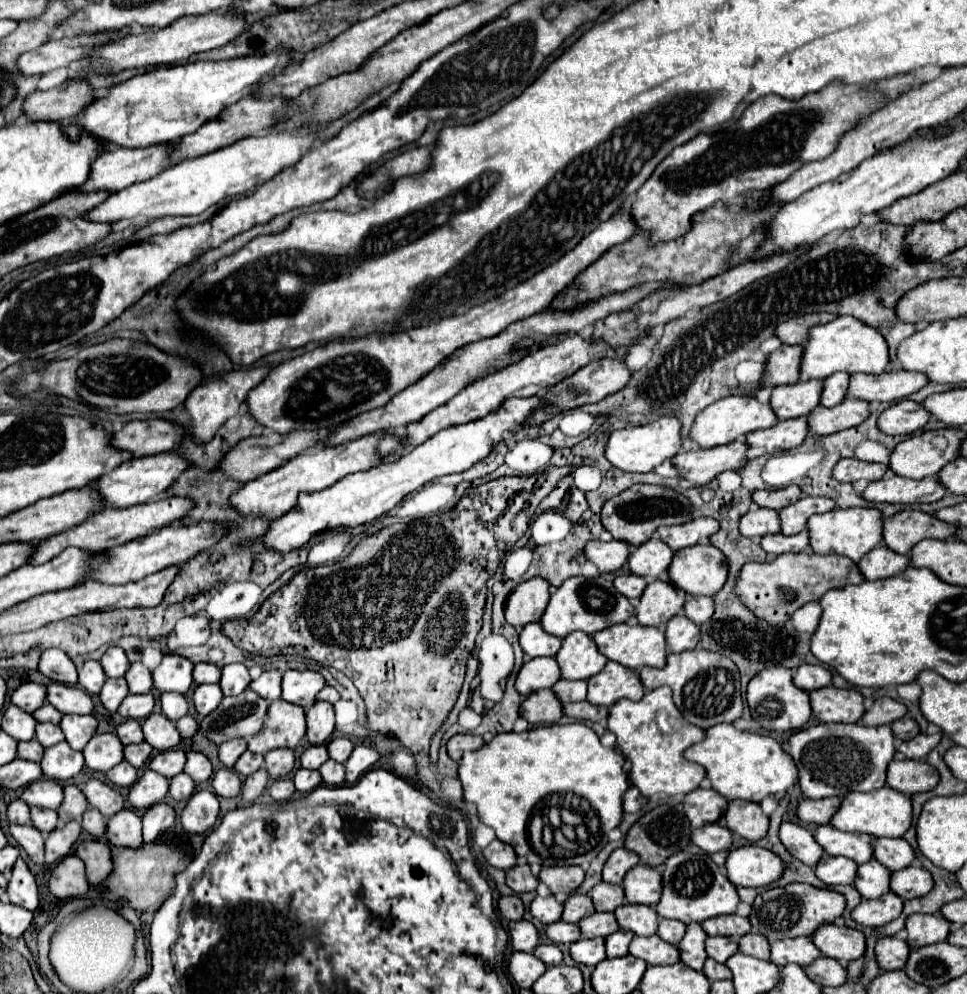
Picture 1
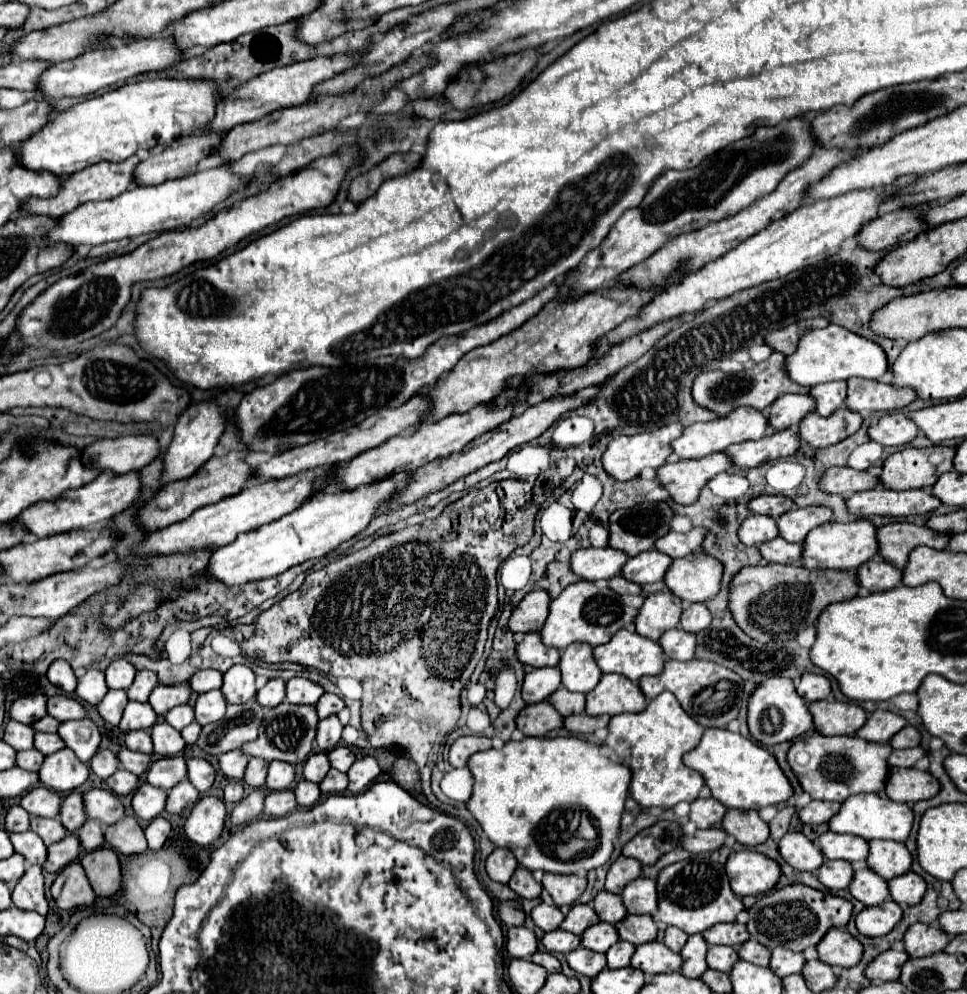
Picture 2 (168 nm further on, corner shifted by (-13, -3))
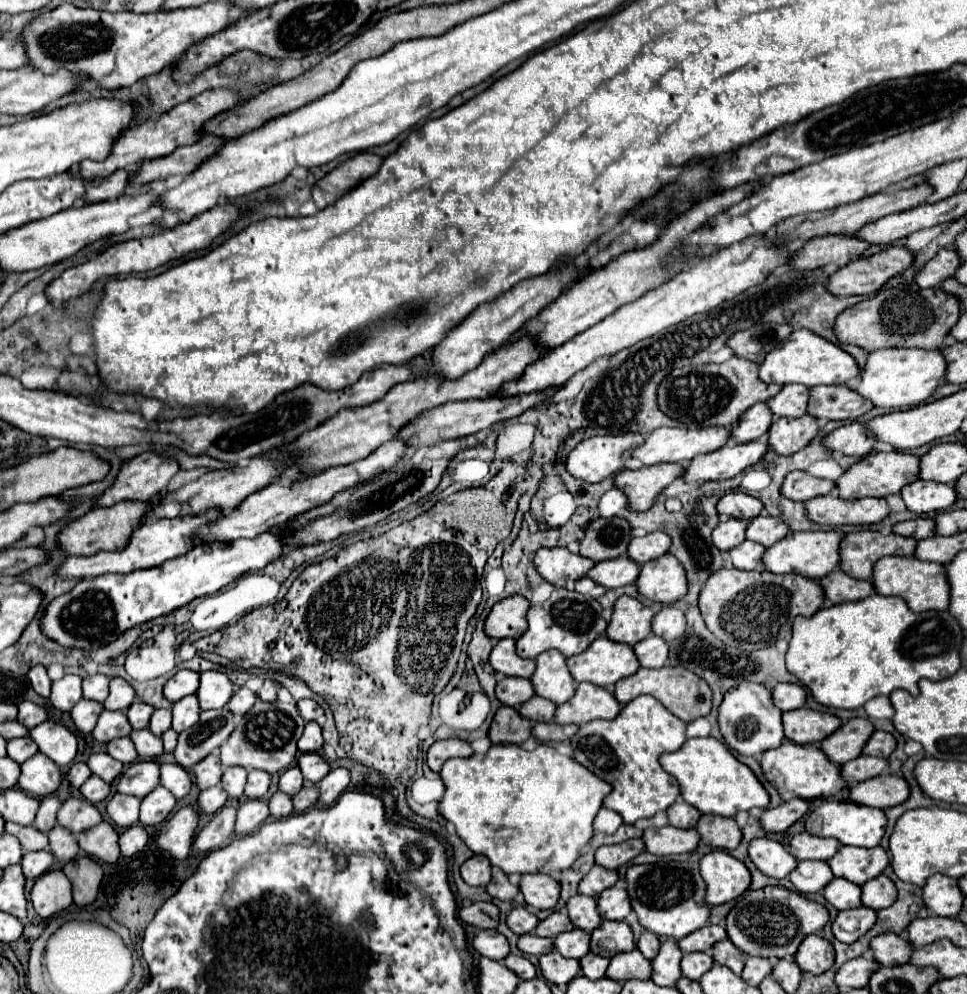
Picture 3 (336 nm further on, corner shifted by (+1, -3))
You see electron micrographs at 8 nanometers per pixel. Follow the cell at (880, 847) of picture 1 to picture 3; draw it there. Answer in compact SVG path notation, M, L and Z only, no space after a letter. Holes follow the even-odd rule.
M840 847L836 855L830 857L826 863L830 865L834 877L864 885L884 871L884 867L890 863L890 857L882 847Z

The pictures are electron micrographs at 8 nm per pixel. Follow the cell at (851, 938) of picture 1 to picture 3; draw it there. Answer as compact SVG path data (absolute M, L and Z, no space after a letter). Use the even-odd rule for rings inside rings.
M808 935L800 943L800 949L796 951L794 961L802 973L820 975L834 965L834 949L824 937Z

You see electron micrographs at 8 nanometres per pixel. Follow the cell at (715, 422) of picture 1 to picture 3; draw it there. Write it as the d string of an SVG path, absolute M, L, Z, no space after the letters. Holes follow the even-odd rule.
M660 427L660 429L652 431L646 437L644 445L640 445L640 447L636 447L632 451L632 457L640 459L642 465L656 465L656 463L680 463L680 465L686 465L696 455L712 453L712 451L724 447L730 441L728 437L730 437L728 427L704 427L704 429L696 429L696 431L678 429L678 427Z

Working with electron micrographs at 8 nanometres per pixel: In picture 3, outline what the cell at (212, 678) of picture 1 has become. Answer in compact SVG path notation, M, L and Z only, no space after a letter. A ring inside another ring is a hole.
M182 669L178 671L174 677L168 679L168 683L164 685L164 697L170 701L170 703L176 703L178 699L186 697L186 695L192 695L196 693L198 689L198 673L196 671L188 671L188 669Z

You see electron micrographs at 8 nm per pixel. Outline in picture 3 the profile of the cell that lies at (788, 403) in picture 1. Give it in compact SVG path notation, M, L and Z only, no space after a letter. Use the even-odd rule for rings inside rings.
M762 403L752 405L748 411L744 411L744 417L740 417L738 425L730 429L732 441L734 443L748 443L748 441L762 437L770 429L772 419L774 417L772 417L766 403L764 405Z

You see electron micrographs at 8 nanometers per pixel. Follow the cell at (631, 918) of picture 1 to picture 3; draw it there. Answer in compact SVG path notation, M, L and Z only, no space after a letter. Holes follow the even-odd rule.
M602 921L590 937L590 951L594 955L610 959L616 953L626 953L634 949L634 935L630 927L622 921Z

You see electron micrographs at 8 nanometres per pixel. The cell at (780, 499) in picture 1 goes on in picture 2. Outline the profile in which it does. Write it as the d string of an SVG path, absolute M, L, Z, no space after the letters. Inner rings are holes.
M760 495L760 497L754 497L748 503L748 507L752 513L760 513L760 515L778 519L780 515L784 515L786 511L790 511L794 507L794 501L784 495Z

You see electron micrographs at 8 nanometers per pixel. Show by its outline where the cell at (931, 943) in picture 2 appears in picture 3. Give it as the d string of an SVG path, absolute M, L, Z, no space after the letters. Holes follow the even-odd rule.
M884 933L870 941L870 949L874 951L874 959L880 963L880 967L896 967L908 963L908 957L912 953L912 945L896 933Z

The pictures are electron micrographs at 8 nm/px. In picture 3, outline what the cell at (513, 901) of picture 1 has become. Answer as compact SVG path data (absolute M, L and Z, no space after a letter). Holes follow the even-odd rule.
M470 903L458 911L458 917L480 929L496 929L498 925L498 907L492 903Z

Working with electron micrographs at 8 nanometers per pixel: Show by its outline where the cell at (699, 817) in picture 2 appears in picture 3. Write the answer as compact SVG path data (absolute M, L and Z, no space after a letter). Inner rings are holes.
M676 801L674 805L670 805L666 815L668 815L670 825L678 827L678 829L692 829L700 819L700 813L684 801Z

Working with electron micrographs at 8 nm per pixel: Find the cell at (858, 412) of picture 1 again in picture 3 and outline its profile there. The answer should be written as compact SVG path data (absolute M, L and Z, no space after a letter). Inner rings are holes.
M814 417L776 419L768 429L768 447L778 455L792 455L806 447L818 435L818 423Z

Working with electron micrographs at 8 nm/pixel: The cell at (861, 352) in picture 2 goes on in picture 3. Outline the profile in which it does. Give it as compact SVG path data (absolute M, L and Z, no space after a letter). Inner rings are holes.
M794 329L776 349L772 349L766 359L760 363L760 379L764 383L800 383L804 387L816 385L842 385L848 379L858 375L856 361L842 351L840 347L832 345L830 341L814 335L808 329Z

